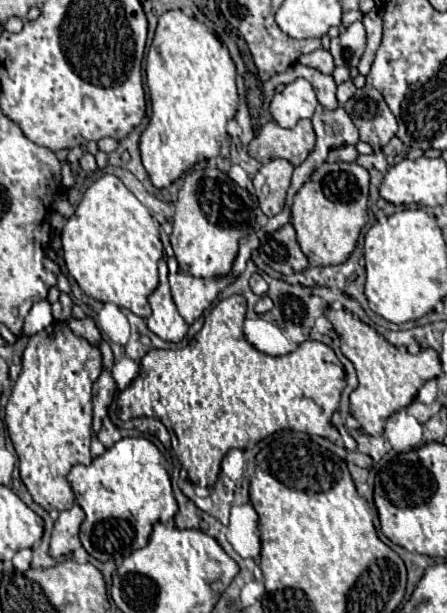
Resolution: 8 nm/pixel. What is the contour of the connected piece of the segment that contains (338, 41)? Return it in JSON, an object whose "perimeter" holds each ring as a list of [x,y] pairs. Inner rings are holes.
{"perimeter":[[[354,22],[346,32],[332,38],[330,54],[334,56],[336,66],[356,68],[358,60],[366,48],[366,30],[362,22]]]}

